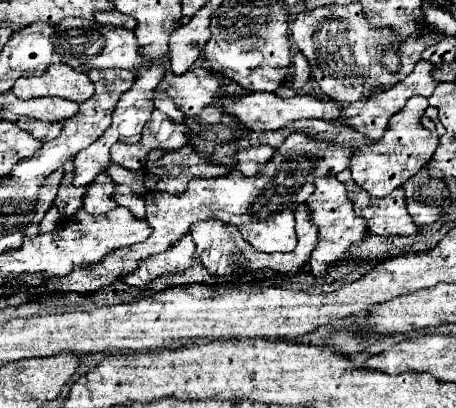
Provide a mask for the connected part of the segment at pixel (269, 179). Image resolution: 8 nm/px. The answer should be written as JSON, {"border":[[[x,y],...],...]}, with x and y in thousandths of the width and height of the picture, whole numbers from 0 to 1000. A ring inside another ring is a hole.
{"border":[[[638,326],[629,346],[603,370],[594,395],[559,434],[533,434],[524,419],[511,414],[489,434],[428,434],[414,444],[410,463],[388,478],[331,468],[318,478],[322,542],[336,556],[331,581],[305,600],[243,615],[217,650],[208,650],[208,659],[200,659],[200,669],[156,669],[156,679],[121,679],[121,689],[112,689],[112,713],[204,718],[221,703],[239,703],[252,694],[252,684],[265,689],[274,674],[292,669],[314,635],[371,615],[384,591],[414,571],[414,556],[423,547],[454,537],[480,537],[515,551],[529,566],[533,586],[577,620],[629,620],[651,600],[643,561],[647,502],[673,493],[673,483],[686,473],[686,444],[695,434],[735,434],[743,419],[761,414],[779,370],[779,360],[704,346],[669,326]]]}

